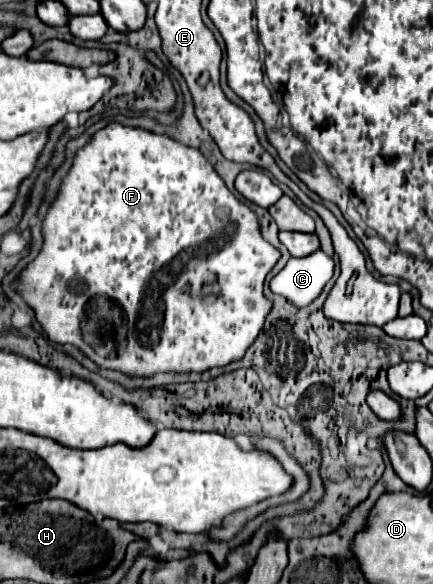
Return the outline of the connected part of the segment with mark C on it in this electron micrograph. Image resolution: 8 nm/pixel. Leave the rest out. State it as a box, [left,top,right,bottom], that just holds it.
[272,250,334,308]

